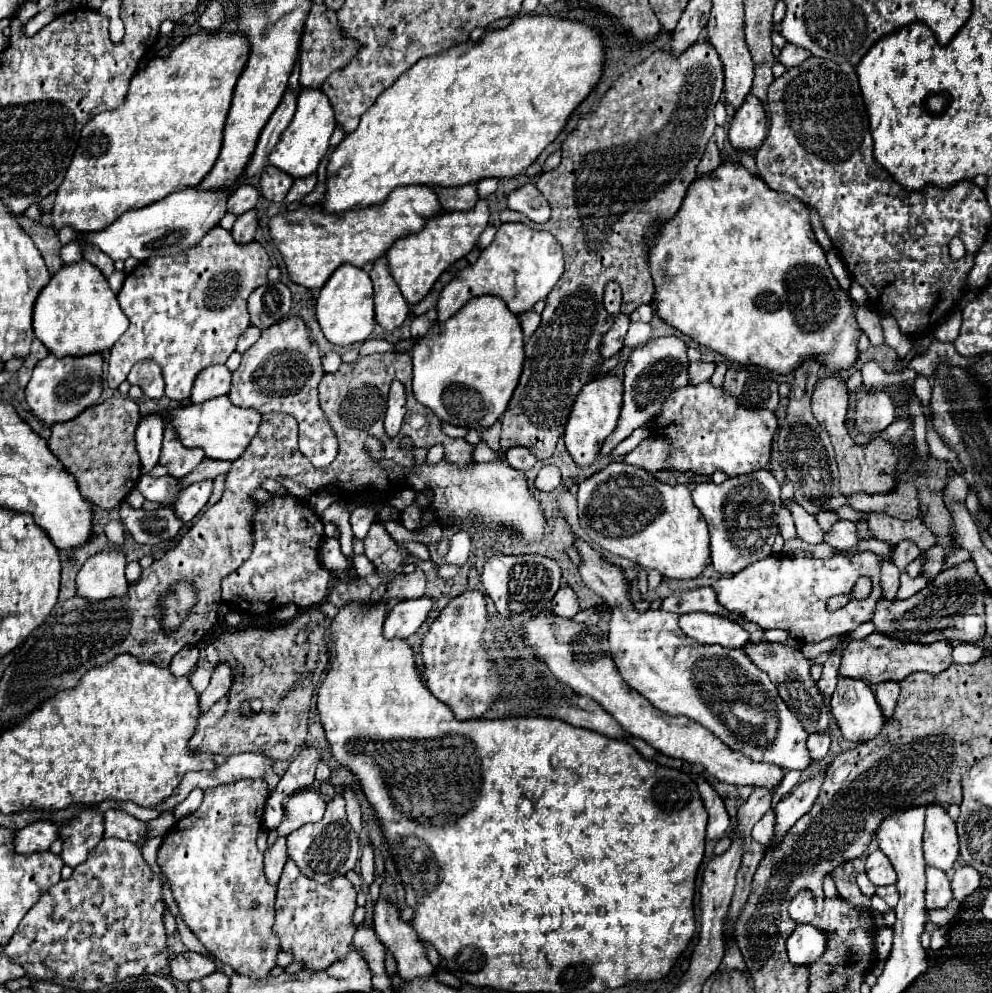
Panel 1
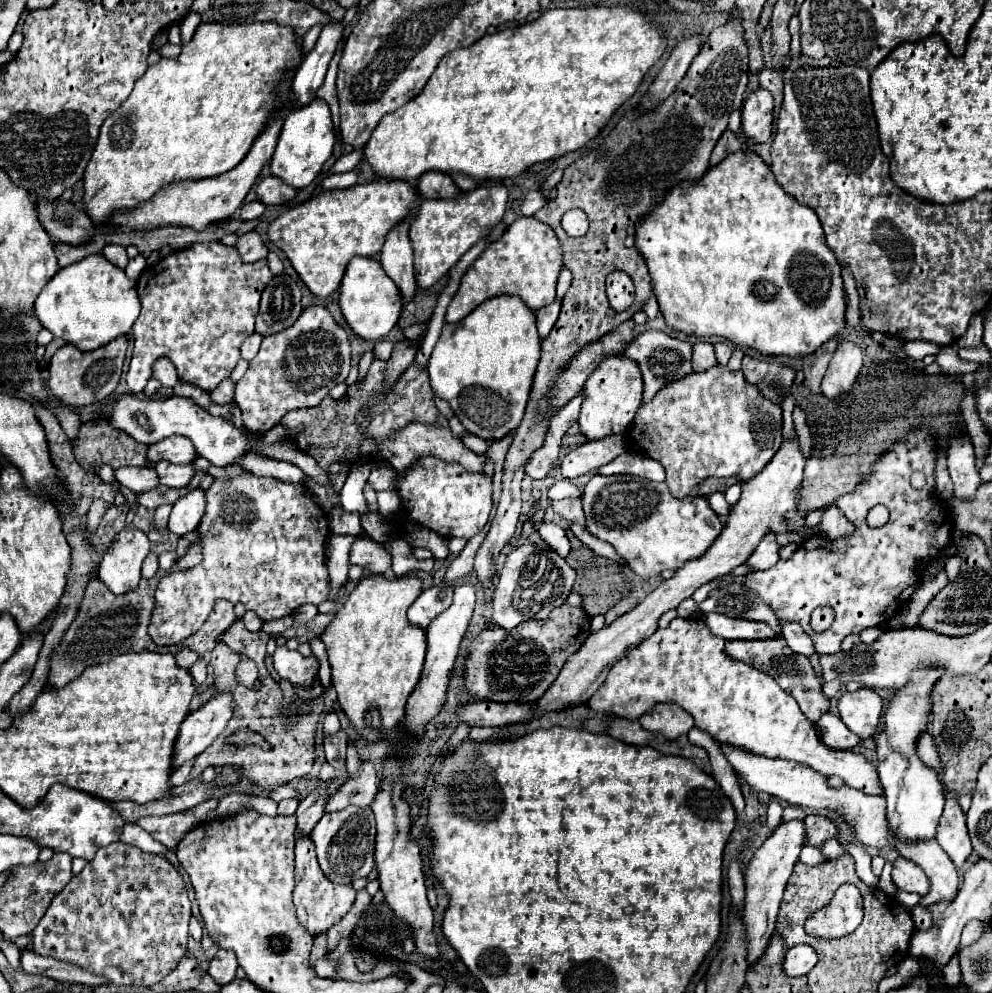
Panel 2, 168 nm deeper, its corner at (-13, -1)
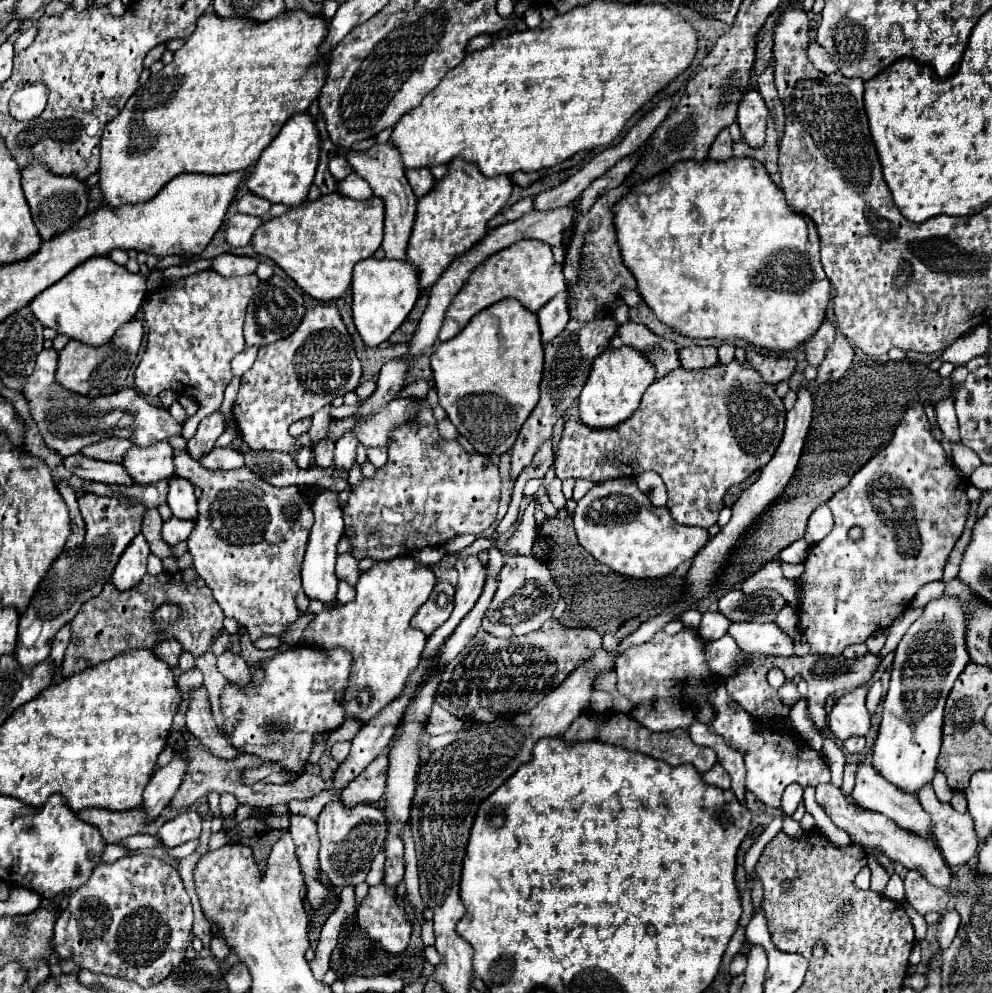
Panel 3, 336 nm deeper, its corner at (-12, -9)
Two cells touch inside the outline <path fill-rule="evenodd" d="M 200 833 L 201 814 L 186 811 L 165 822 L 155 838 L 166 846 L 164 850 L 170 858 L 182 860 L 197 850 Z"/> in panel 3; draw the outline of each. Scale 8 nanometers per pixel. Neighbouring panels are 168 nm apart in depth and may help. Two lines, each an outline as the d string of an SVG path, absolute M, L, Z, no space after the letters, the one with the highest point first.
M186 811L165 822L155 838L166 847L176 847L190 840L197 840L200 833L201 814L197 811Z
M198 839L190 840L180 846L165 847L164 850L170 858L173 858L173 860L182 860L182 858L188 858L190 854L197 850L197 847L199 846L198 842Z

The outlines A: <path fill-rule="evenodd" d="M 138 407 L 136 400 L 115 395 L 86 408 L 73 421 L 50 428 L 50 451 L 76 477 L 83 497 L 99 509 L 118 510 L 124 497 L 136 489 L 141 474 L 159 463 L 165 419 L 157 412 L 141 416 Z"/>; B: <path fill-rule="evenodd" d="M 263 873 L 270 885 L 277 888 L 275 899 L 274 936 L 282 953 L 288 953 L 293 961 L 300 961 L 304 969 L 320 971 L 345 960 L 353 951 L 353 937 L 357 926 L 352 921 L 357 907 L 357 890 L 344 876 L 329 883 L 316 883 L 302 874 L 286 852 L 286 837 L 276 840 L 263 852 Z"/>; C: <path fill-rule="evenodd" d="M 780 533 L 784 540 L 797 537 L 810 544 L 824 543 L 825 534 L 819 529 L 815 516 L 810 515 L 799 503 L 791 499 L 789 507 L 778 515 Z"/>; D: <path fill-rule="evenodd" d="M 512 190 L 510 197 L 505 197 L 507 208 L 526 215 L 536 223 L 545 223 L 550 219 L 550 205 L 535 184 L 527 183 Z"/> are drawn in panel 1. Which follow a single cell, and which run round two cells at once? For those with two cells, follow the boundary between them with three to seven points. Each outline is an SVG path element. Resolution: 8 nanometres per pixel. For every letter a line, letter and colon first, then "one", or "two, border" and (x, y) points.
A: two, border (141, 416), (137, 420), (134, 430), (134, 446), (138, 455), (140, 470), (143, 473)
B: two, border (288, 859), (283, 864), (277, 886)
C: two, border (788, 507), (793, 522), (797, 536)
D: one

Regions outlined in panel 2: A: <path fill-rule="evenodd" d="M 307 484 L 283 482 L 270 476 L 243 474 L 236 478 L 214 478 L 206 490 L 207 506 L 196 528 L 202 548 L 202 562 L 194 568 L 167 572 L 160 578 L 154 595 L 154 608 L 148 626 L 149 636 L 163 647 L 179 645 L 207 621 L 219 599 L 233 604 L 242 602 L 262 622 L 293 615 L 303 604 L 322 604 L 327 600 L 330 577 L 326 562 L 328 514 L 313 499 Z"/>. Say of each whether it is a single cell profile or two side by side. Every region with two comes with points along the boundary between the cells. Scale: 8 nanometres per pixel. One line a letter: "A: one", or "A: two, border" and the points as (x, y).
A: one

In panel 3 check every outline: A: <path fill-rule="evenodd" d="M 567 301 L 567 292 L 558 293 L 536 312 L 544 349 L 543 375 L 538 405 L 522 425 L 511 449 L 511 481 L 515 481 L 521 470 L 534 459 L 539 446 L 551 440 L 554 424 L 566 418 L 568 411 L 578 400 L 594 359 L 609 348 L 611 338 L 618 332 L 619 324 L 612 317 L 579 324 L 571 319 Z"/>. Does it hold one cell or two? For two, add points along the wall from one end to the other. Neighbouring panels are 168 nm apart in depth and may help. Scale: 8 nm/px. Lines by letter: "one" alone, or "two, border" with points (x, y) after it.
A: two, border (571, 319), (556, 337), (543, 345)

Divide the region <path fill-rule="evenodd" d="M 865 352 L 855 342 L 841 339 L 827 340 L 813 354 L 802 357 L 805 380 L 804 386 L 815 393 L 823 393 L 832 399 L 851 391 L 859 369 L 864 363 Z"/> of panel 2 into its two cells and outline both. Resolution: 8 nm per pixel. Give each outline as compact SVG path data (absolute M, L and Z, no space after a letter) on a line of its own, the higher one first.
M839 339L827 340L813 354L802 357L805 380L804 386L812 392L820 393L820 382L825 375L828 364L835 354Z
M839 339L835 354L820 382L820 393L832 399L851 391L864 357L865 352L855 342Z

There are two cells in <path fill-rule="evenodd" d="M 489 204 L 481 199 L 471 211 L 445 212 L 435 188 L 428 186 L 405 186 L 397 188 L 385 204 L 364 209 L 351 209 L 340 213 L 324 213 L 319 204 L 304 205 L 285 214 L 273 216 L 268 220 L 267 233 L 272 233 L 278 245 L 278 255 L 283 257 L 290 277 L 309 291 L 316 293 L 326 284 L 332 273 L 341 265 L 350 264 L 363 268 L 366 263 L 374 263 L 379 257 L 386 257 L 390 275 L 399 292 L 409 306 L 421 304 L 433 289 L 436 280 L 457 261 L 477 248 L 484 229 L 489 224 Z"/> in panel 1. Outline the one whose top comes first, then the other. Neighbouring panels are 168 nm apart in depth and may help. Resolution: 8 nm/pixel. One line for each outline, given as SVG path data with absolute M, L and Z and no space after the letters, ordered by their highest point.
M405 186L397 188L391 194L385 204L374 205L364 209L351 209L340 213L324 213L319 204L304 205L299 209L285 214L273 216L268 220L267 233L272 233L274 243L278 245L278 255L283 257L290 277L294 283L299 283L309 291L316 293L326 284L332 273L341 265L350 264L363 268L366 263L374 263L379 257L388 253L388 249L394 242L402 240L406 236L421 232L427 221L433 217L445 214L445 209L438 199L435 188L428 186Z
M481 199L471 211L445 212L427 221L421 232L394 242L385 257L390 275L409 306L421 304L442 273L477 248L489 215L489 204Z

